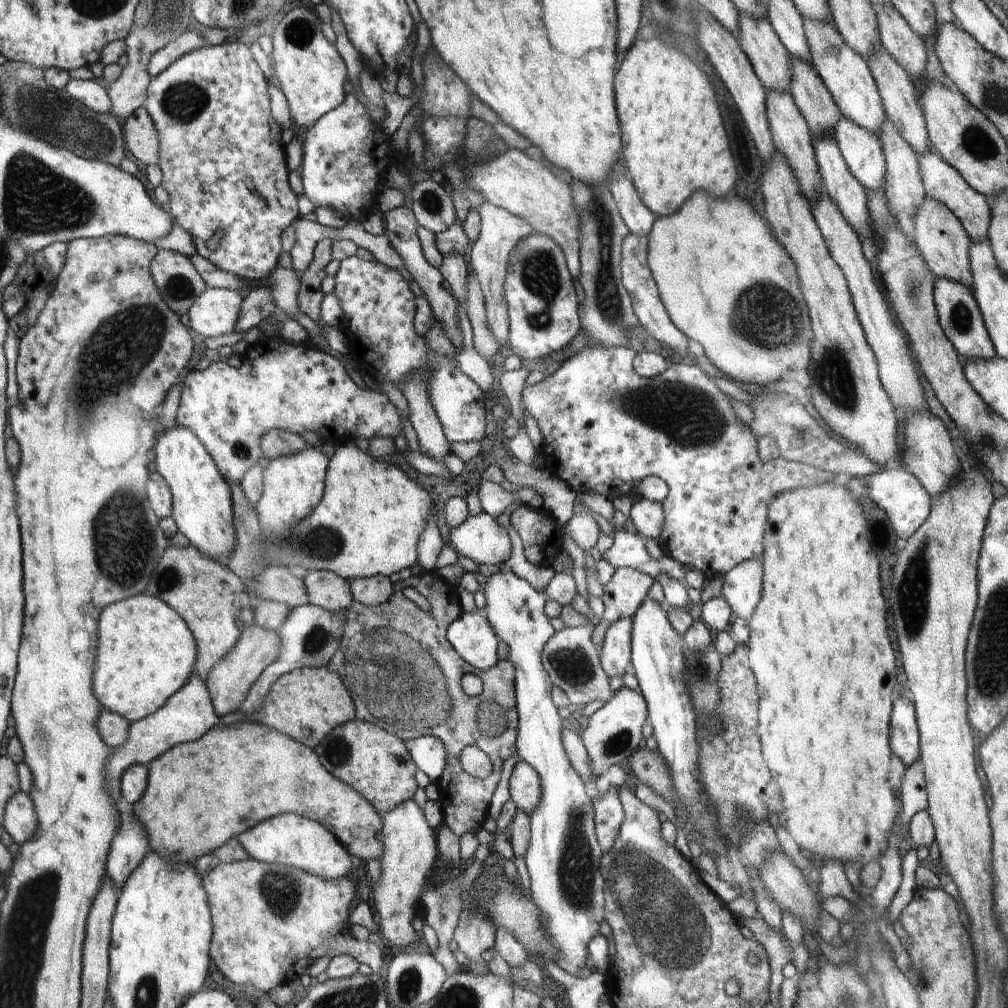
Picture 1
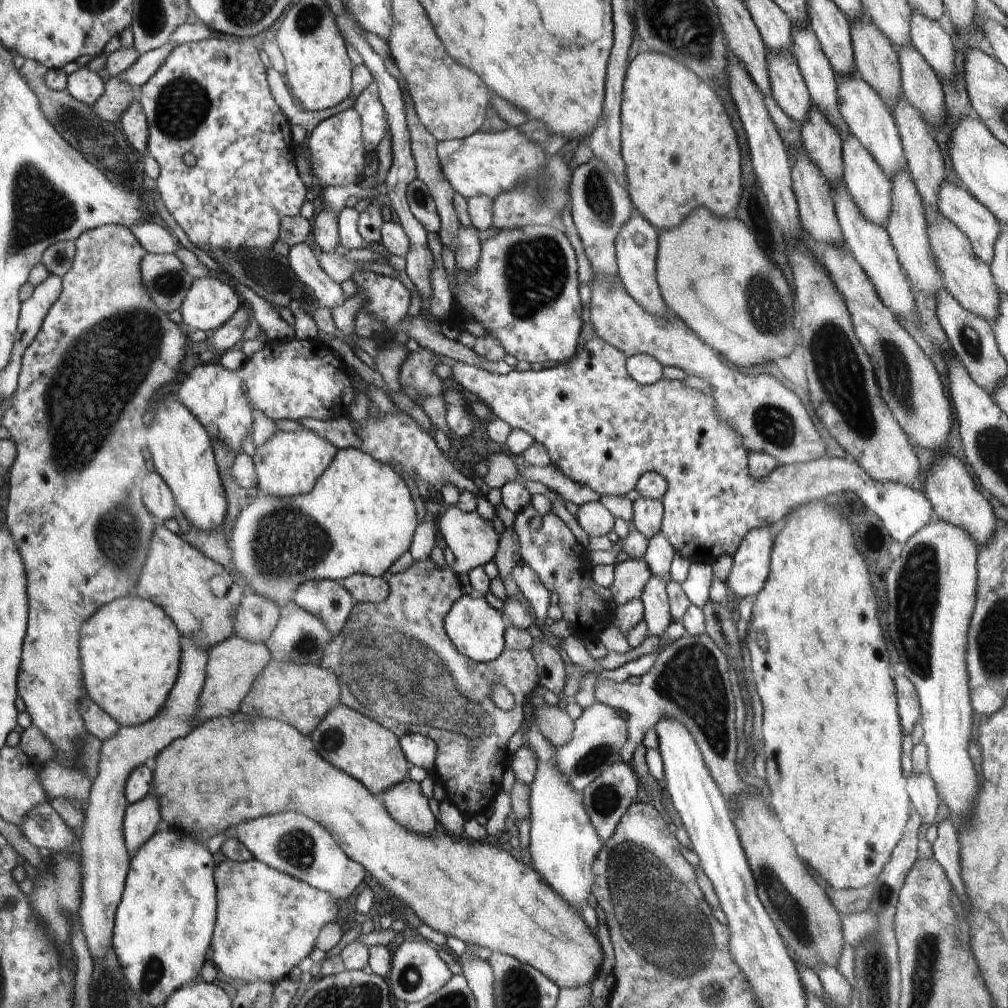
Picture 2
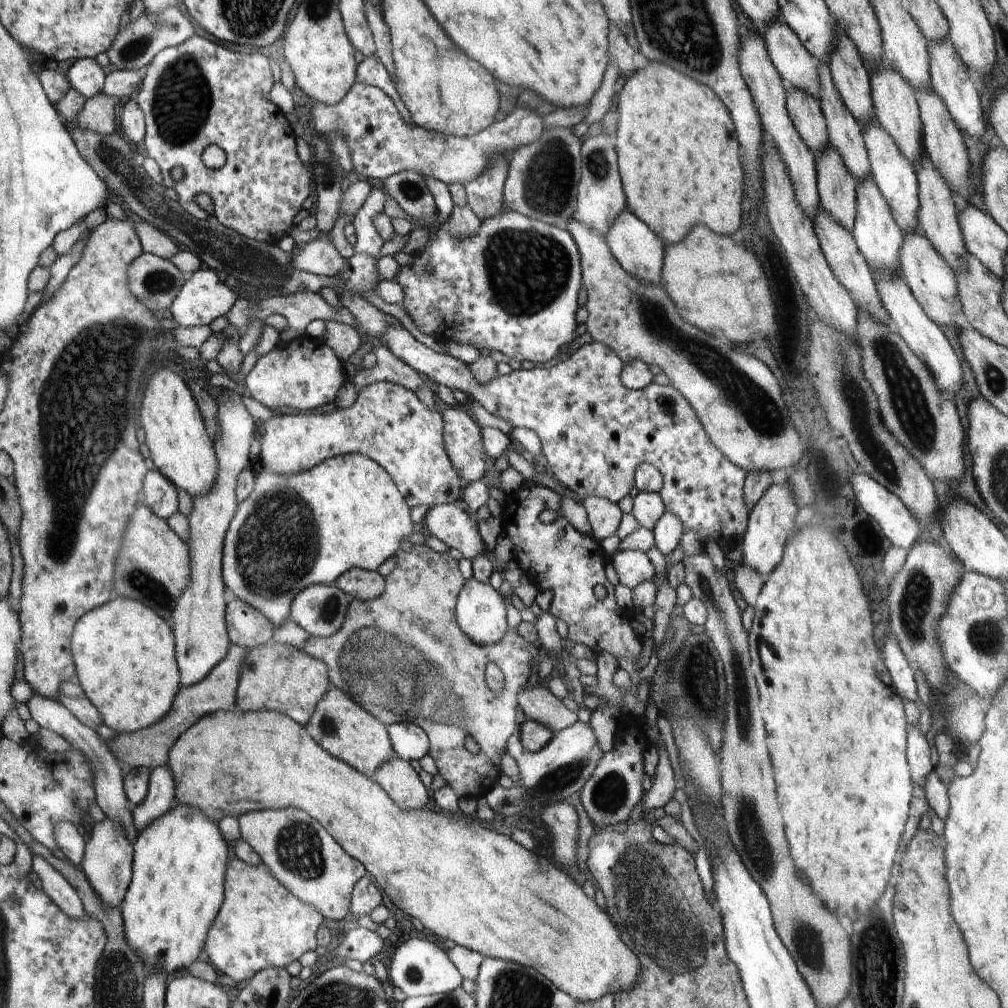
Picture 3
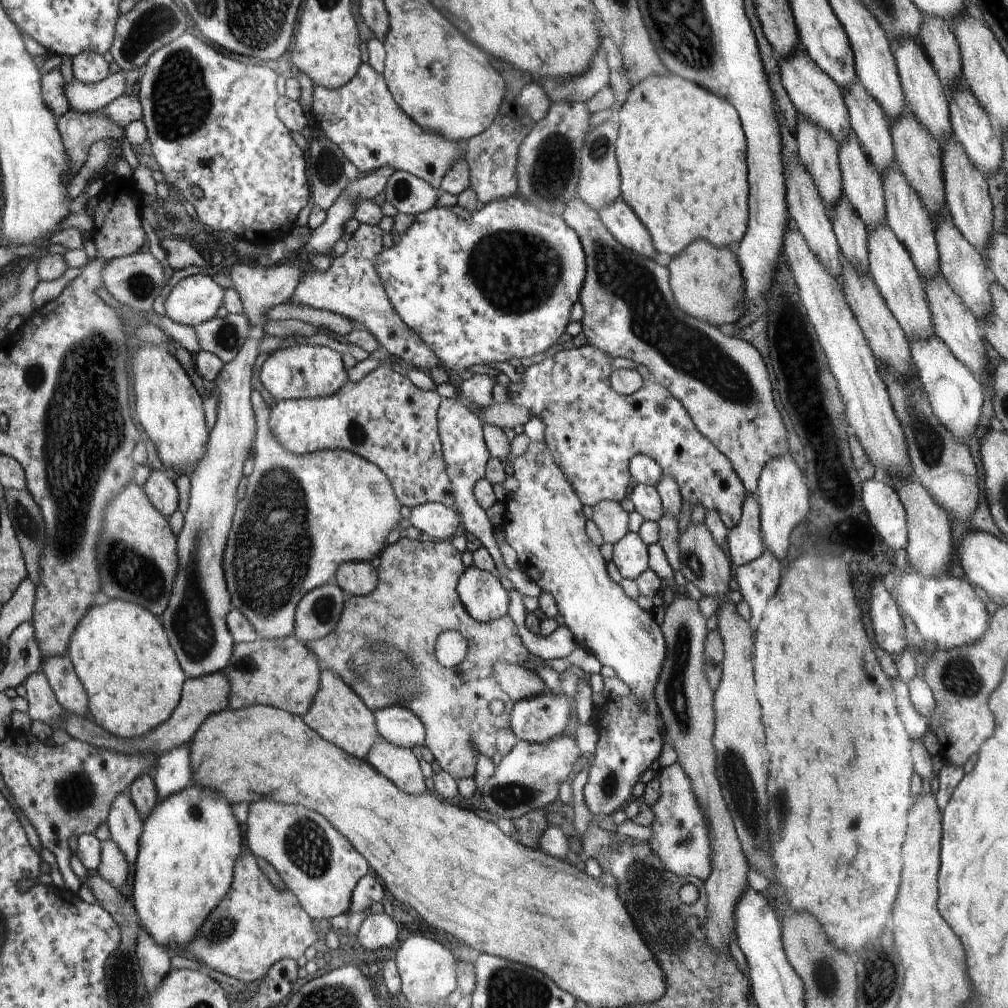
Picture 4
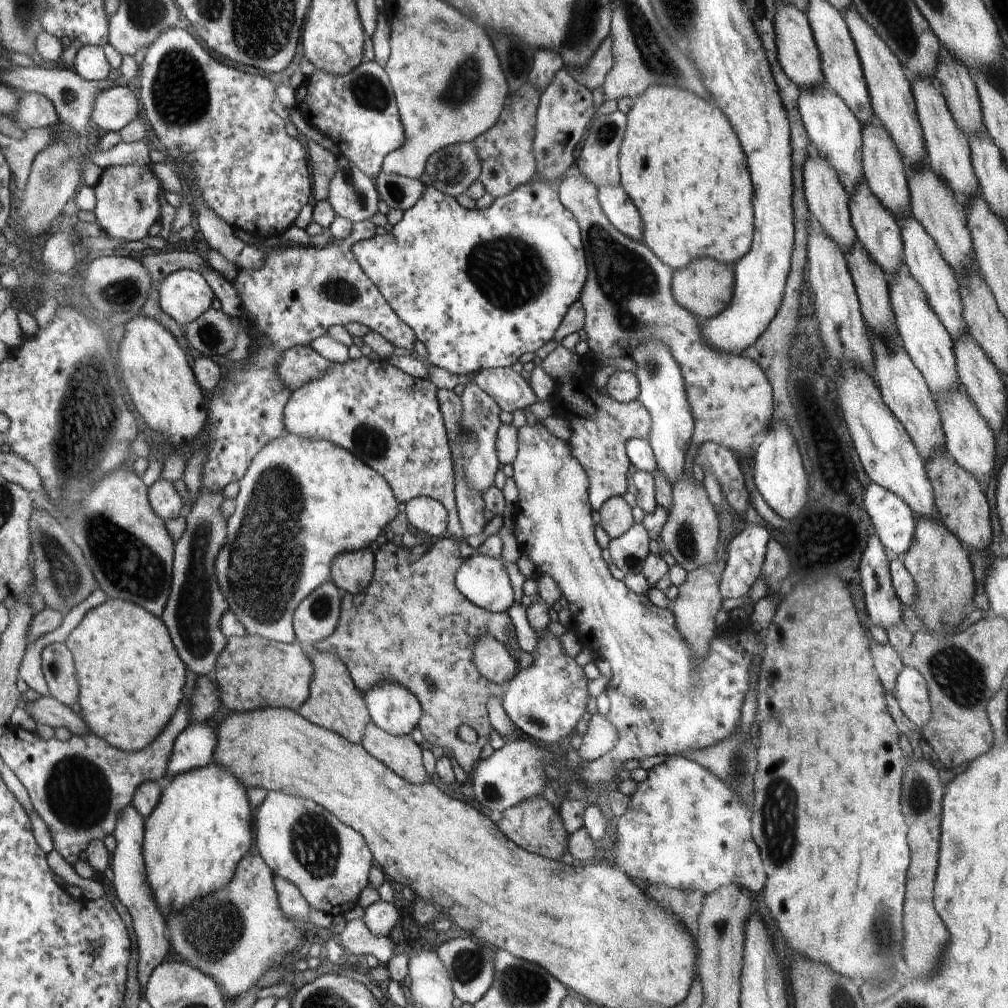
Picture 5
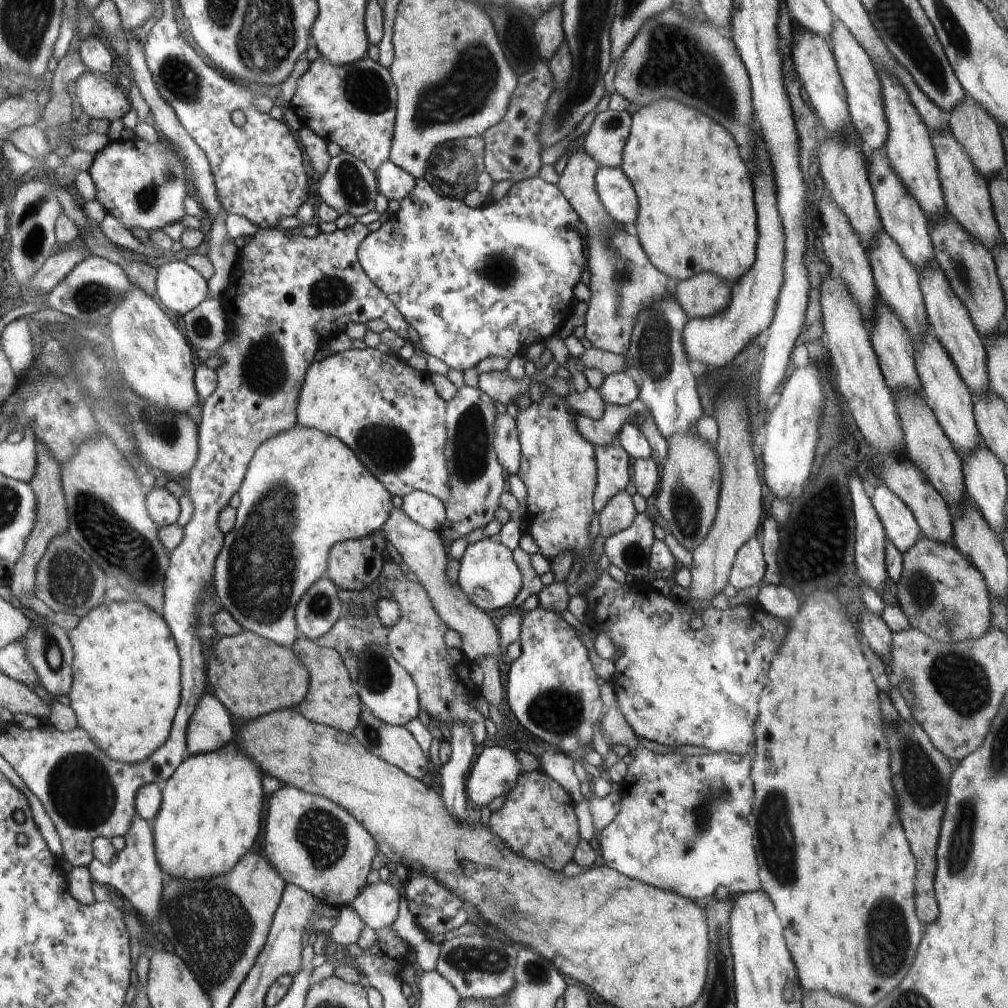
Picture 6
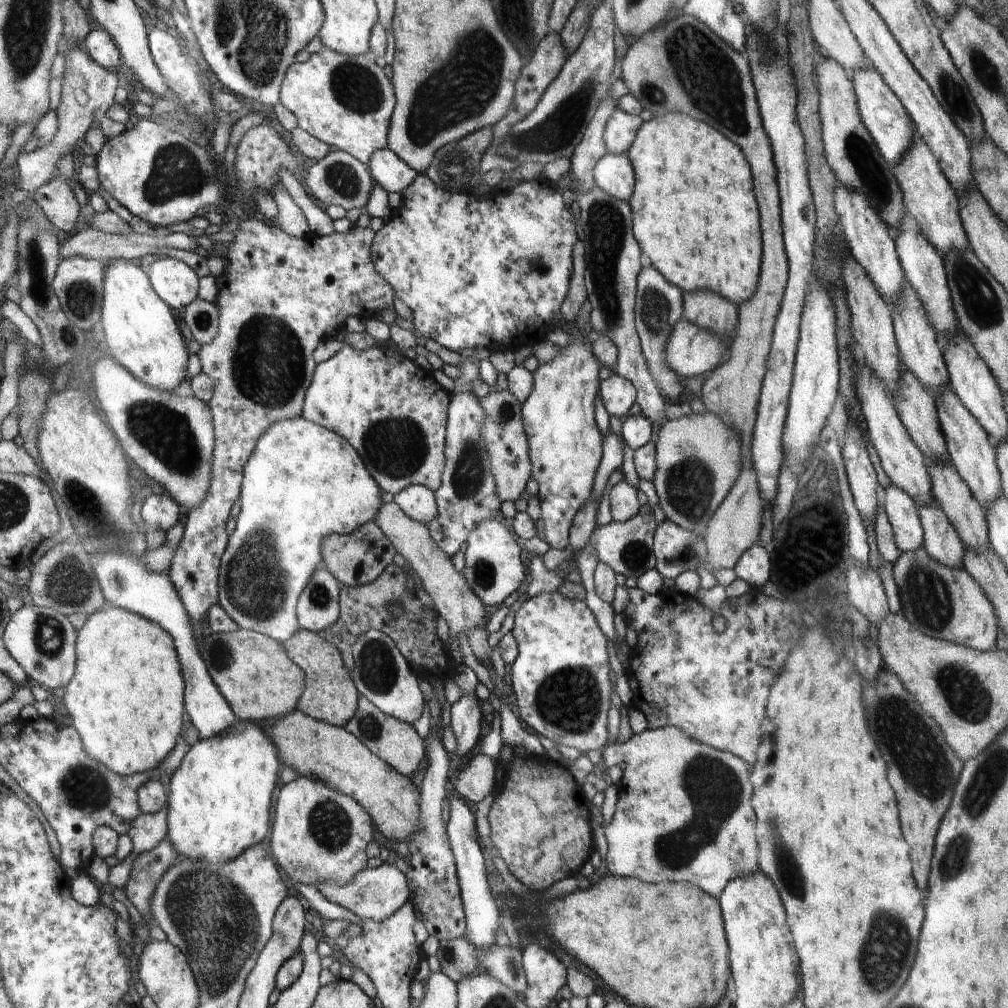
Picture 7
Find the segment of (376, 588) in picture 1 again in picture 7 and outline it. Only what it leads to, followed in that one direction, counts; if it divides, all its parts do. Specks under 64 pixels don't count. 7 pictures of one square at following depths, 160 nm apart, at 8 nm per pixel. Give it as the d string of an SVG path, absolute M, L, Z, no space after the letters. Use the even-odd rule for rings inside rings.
M375 522L366 523L347 535L332 533L324 538L321 546L321 552L324 554L323 566L346 586L370 584L380 577L392 562L394 547L389 537Z

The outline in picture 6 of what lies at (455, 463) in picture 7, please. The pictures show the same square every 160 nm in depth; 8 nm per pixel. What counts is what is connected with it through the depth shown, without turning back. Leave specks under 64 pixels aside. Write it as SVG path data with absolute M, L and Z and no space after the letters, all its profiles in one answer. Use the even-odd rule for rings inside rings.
M466 385L458 388L454 398L448 402L446 410L446 428L448 428L448 442L446 442L446 470L448 470L448 484L450 484L450 498L444 502L446 521L445 525L438 528L443 544L449 546L458 538L464 538L476 528L486 527L494 518L495 512L500 506L500 496L508 485L507 475L502 466L498 464L493 439L494 420L496 408L492 398L487 396L479 388Z

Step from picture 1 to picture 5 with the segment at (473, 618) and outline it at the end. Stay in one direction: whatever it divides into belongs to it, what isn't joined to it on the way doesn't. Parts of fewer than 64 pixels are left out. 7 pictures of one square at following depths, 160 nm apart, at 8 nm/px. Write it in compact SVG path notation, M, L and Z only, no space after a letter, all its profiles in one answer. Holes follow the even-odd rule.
M480 553L470 556L461 564L455 576L457 589L480 608L486 609L491 613L503 613L512 606L515 598L512 598L512 581L506 572L508 566L502 564L502 557L495 559Z

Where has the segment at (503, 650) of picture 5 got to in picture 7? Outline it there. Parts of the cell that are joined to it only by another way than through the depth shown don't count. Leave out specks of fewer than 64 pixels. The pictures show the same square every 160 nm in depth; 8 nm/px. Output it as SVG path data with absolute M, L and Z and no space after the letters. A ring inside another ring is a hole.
M396 501L386 503L377 514L375 523L382 529L387 537L396 546L398 554L401 554L408 565L408 568L418 575L428 596L434 602L434 609L446 620L449 634L456 637L463 632L467 636L470 629L476 627L486 628L484 624L485 604L472 592L466 579L461 572L454 568L451 558L436 544L430 536L429 528L421 522L410 518Z

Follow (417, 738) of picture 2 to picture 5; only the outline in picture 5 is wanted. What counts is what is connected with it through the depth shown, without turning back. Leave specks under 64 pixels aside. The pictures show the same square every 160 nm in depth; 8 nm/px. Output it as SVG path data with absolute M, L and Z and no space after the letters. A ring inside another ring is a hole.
M381 681L378 684L372 684L366 691L366 704L369 705L371 720L378 728L385 730L387 733L406 736L409 735L416 726L419 726L420 702L414 693L411 693L404 685L398 685L394 681Z

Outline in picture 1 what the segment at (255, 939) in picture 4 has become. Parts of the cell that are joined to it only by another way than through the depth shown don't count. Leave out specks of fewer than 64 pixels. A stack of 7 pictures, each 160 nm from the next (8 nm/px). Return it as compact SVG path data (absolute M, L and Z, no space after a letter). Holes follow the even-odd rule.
M252 857L235 863L215 862L210 868L214 870L206 872L202 882L206 880L204 890L210 892L210 904L214 904L214 964L234 984L244 984L254 994L263 994L286 982L301 978L316 958L312 956L312 952L318 946L320 958L348 955L359 963L368 964L378 974L384 960L380 948L370 940L356 940L346 932L346 914L350 914L350 904L356 892L354 884L347 876L344 879L326 880L322 875L281 864L265 863Z

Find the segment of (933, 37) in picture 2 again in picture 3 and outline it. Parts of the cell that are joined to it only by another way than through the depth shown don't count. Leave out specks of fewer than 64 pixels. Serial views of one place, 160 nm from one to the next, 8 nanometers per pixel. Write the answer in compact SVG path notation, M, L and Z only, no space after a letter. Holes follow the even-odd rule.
M946 38L946 42L942 43L928 42L927 51L930 54L932 90L938 93L942 102L945 102L954 124L962 134L967 132L971 136L981 136L985 132L987 120L983 122L982 105L978 97L977 88L969 75L969 68L964 64L958 51L949 42L948 38Z

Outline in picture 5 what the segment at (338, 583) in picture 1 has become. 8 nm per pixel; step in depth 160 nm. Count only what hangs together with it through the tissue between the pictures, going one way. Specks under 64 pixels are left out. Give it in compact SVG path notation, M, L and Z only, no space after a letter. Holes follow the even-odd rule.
M331 580L315 588L293 614L295 640L299 644L316 644L337 630L341 618L340 592Z

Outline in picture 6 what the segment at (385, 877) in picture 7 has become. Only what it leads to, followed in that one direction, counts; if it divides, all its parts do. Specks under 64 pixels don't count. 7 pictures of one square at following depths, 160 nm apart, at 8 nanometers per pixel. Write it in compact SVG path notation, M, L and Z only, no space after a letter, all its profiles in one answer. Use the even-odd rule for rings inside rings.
M390 882L370 884L350 904L365 926L374 931L388 928L398 917L401 896Z

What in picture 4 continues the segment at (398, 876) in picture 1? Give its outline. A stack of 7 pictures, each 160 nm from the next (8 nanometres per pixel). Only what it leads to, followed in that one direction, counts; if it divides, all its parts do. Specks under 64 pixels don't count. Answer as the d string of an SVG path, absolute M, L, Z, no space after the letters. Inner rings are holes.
M379 734L365 759L402 791L410 795L428 791L420 764L410 749L393 745Z

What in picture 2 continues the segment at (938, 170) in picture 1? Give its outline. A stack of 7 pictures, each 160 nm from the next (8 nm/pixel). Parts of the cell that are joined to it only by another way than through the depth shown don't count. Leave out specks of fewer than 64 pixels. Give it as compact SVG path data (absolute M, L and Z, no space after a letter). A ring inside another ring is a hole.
M946 176L940 183L937 192L937 210L944 218L953 221L957 227L972 241L973 251L986 264L990 265L994 256L994 245L1002 230L1002 224L999 220L984 206L977 198L974 198L970 191L960 183L948 182Z

